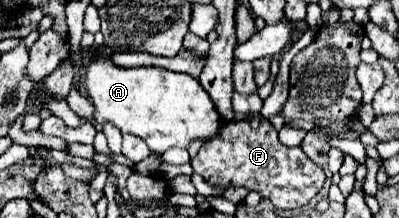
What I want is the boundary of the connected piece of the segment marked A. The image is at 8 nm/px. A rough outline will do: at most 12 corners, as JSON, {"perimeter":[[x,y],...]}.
{"perimeter":[[85,68],[95,122],[153,154],[219,136],[199,78],[161,68]]}

